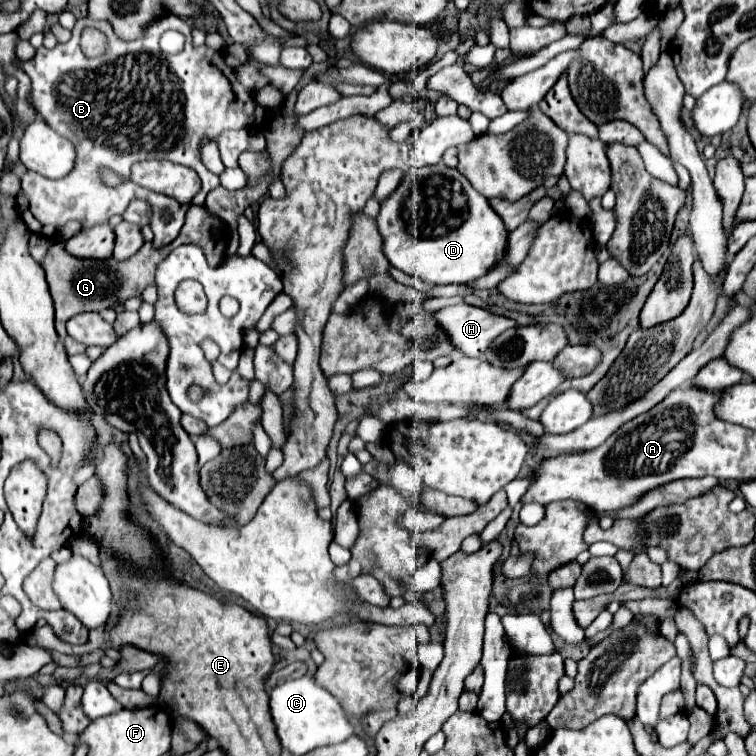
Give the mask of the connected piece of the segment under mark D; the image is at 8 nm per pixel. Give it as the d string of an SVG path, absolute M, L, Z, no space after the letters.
M445 164L409 170L377 214L383 254L393 268L431 284L465 284L497 266L507 250L507 230L489 202Z

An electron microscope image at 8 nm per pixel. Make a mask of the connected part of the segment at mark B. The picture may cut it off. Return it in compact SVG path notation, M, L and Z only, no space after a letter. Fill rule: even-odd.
M165 16L159 18L157 22L153 22L153 26L149 26L149 30L145 30L145 36L139 40L121 40L115 36L113 26L109 26L109 22L105 20L91 20L91 18L81 18L77 20L75 28L73 28L73 38L67 44L57 44L53 50L47 50L45 46L41 46L35 54L35 58L23 62L23 60L15 60L13 66L21 68L23 72L27 72L27 76L31 78L31 106L35 106L37 114L57 132L63 132L65 138L77 142L77 158L75 158L75 168L59 180L49 180L39 176L37 172L25 172L25 176L21 178L21 190L17 194L17 206L19 206L19 214L21 218L29 220L29 230L31 232L39 232L39 234L47 234L53 236L65 222L69 220L77 220L81 222L85 228L89 226L97 226L101 222L107 222L109 216L113 214L123 214L129 206L129 198L137 198L137 200L145 200L151 206L151 230L155 234L153 238L153 246L161 248L167 246L169 242L173 242L183 226L185 220L185 212L187 212L187 204L179 204L175 198L151 192L147 188L137 186L135 182L131 182L131 166L135 162L141 160L169 160L169 162L177 162L183 166L189 166L193 170L197 170L203 188L201 192L193 198L193 204L205 204L205 196L219 186L219 178L217 174L209 172L201 160L199 160L199 142L201 136L209 136L211 140L215 140L219 136L219 132L227 130L227 128L261 128L263 120L265 120L265 110L263 106L259 106L253 98L253 92L249 88L245 88L237 78L235 72L225 64L223 58L219 58L219 52L213 52L211 48L207 48L205 44L201 48L193 48L191 44L191 26L177 18L177 16ZM81 24L89 24L99 28L101 32L107 32L109 38L109 50L105 56L99 58L87 58L81 48L79 48L79 34L81 34ZM167 30L179 30L185 34L185 48L179 54L165 54L159 48L159 38L163 32ZM101 168L109 168L111 172L115 172L123 182L115 188L107 186L101 178ZM163 208L169 208L173 214L171 222L163 222L161 212Z

